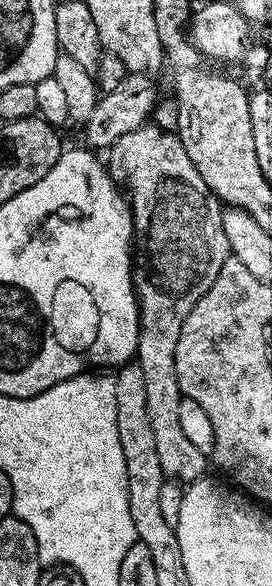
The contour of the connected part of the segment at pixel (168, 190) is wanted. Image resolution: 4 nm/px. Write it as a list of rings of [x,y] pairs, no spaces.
[[[152,121],[134,129],[134,133],[125,133],[123,137],[118,137],[118,141],[114,141],[114,145],[107,148],[106,155],[108,176],[123,184],[126,188],[126,198],[132,208],[132,286],[136,289],[136,298],[140,304],[140,332],[134,359],[142,369],[142,381],[146,384],[146,414],[150,417],[150,430],[154,432],[158,465],[162,465],[167,478],[187,485],[205,478],[207,471],[204,470],[210,467],[210,459],[206,452],[197,449],[185,436],[178,418],[178,405],[182,396],[178,373],[174,369],[174,349],[178,349],[182,321],[190,317],[190,309],[194,309],[206,289],[214,285],[214,277],[222,273],[222,265],[230,257],[226,229],[222,229],[224,211],[220,200],[212,194],[206,181],[202,181],[198,169],[194,169],[194,161],[190,161],[180,136],[163,131]]]

